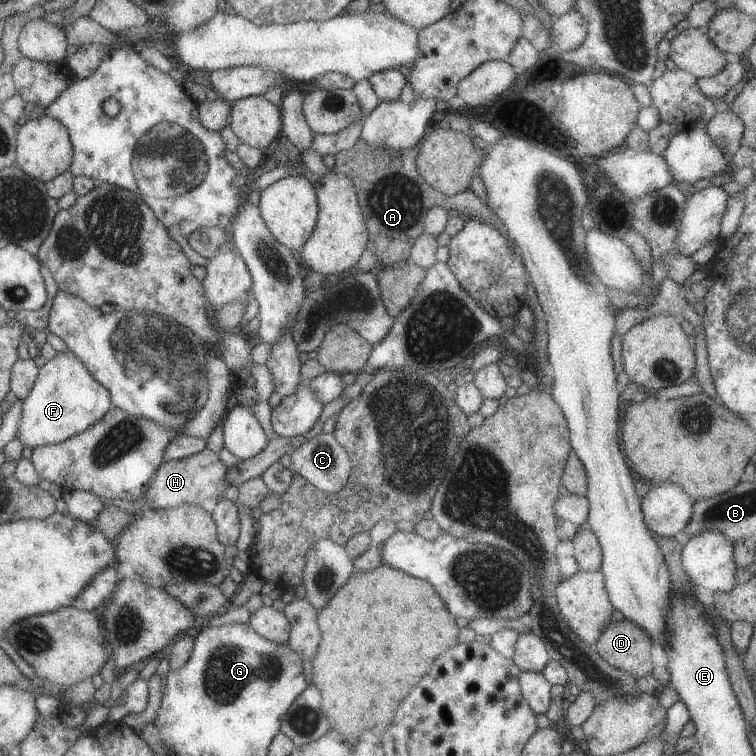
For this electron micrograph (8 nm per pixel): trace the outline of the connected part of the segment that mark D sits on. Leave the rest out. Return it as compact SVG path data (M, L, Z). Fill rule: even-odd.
M624 618L619 621L611 621L596 640L594 647L608 665L625 671L632 677L645 677L646 674L651 673L653 668L651 666L651 644L653 644L652 638L646 635L644 630Z

